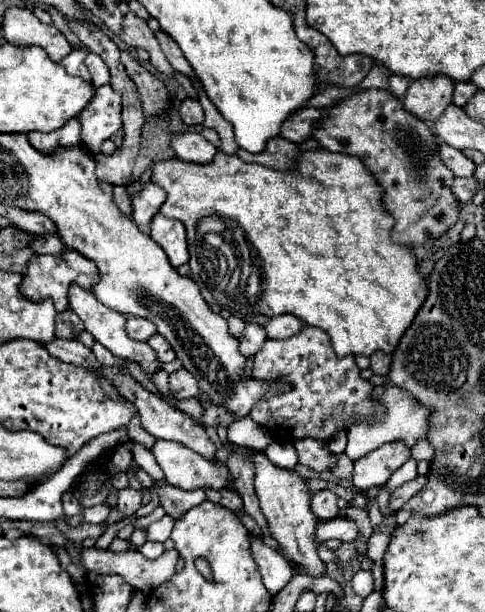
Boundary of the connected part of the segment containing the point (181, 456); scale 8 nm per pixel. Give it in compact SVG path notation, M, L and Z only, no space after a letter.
M157 441L153 455L165 473L169 485L183 491L195 489L227 489L233 477L225 463L207 461L177 441Z

